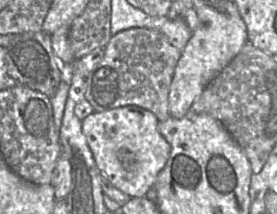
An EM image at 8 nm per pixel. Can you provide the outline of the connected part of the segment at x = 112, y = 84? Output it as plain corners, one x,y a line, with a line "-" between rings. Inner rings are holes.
136,27
113,35
105,47
103,59
87,77
85,98
95,112
131,105
152,112
159,122
169,116
169,90
181,56
160,31

